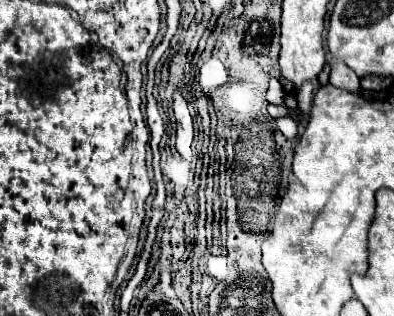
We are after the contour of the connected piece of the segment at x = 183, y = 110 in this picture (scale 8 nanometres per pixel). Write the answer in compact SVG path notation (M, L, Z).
M181 91L175 93L173 111L175 111L175 123L177 123L177 151L187 161L193 161L193 115Z

